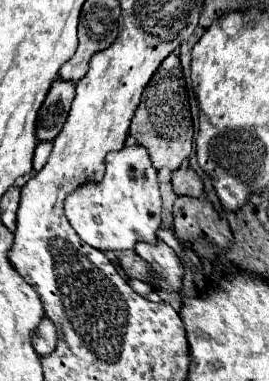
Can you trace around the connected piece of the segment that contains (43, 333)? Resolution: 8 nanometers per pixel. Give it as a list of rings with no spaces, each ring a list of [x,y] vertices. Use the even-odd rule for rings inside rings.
[[[43,318],[35,334],[37,334],[37,338],[33,338],[35,352],[39,356],[49,356],[57,344],[57,330],[55,330],[53,322],[49,322],[49,318]]]

